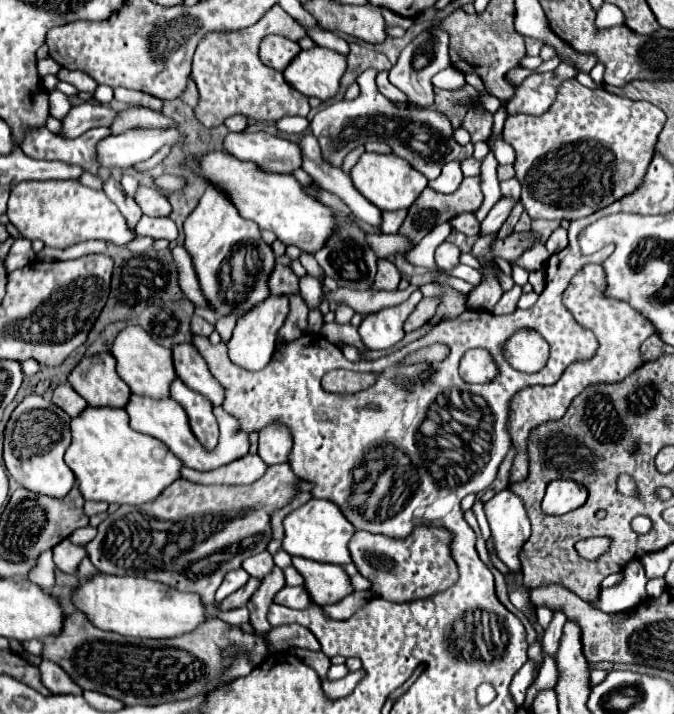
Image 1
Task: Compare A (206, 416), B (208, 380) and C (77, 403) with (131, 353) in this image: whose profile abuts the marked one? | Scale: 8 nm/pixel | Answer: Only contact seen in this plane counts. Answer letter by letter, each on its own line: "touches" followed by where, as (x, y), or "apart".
A: touches (171, 387)
B: touches (173, 364)
C: apart

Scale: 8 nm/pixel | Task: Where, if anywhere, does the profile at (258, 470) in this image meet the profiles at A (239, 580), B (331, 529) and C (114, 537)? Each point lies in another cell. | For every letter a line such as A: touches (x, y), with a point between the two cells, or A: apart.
A: apart
B: apart
C: touches (222, 484)

